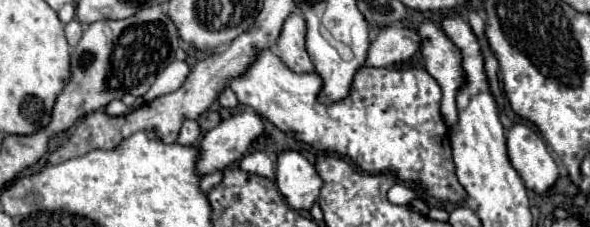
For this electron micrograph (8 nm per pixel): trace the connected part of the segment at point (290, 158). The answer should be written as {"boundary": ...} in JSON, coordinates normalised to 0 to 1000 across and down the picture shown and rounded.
{"boundary":[[[473,670],[466,749],[469,828],[497,925],[524,925],[537,890],[547,793],[541,784],[534,731],[510,670]]]}

